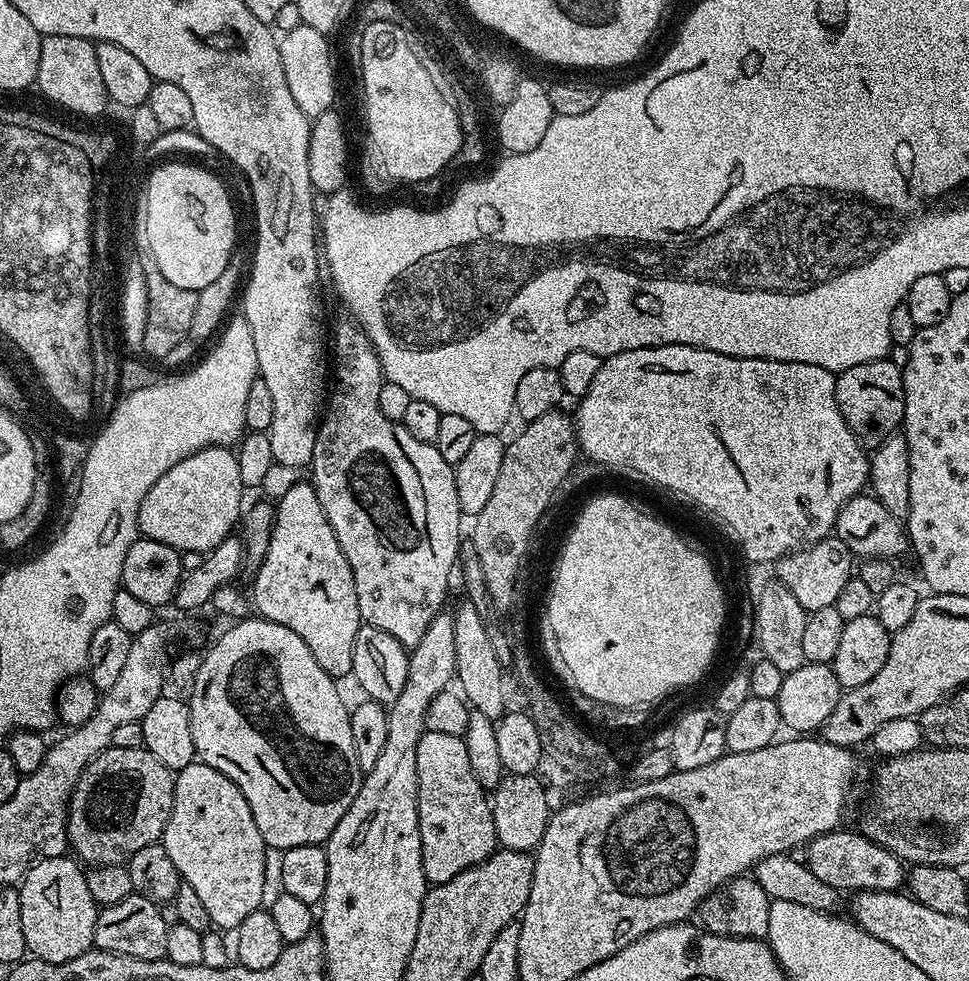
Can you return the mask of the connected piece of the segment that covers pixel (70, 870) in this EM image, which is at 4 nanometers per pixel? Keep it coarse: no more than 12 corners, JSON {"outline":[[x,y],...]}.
{"outline":[[67,855],[18,884],[24,947],[70,962],[93,947],[98,905]]}

